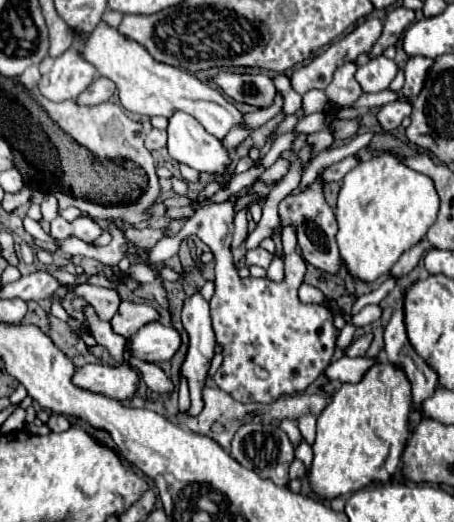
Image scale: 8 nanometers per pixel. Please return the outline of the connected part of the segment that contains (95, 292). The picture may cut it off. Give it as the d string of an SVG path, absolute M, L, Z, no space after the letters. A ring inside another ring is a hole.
M80 283L76 287L68 287L74 295L84 297L94 309L96 315L102 321L110 321L110 317L114 317L114 313L118 311L118 305L122 303L122 297L116 289L106 289L106 287L94 287L88 283Z

